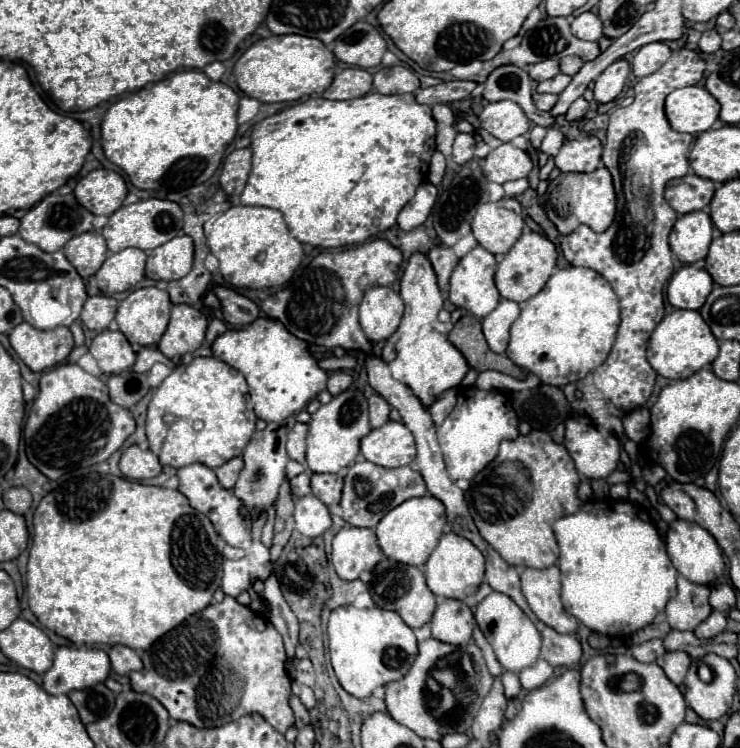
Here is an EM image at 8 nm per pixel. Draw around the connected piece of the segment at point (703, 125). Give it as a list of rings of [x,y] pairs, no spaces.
[[[703,87],[675,89],[665,101],[669,125],[679,133],[703,133],[719,119],[719,101]]]

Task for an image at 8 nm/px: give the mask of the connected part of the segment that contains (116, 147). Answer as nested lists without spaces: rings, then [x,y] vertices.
[[[177,71],[173,77],[151,83],[139,91],[113,103],[101,123],[101,145],[105,157],[121,167],[137,189],[147,191],[181,191],[205,183],[221,165],[227,145],[237,133],[239,95],[219,83],[211,81],[203,71]]]

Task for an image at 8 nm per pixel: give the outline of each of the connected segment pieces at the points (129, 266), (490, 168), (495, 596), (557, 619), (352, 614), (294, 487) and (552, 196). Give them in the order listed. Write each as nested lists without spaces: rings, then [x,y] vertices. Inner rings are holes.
[[[123,249],[107,257],[95,273],[101,293],[113,295],[135,287],[145,277],[145,259],[147,255],[141,249]]]
[[[503,143],[503,147],[493,149],[481,163],[483,175],[493,183],[507,183],[513,179],[523,179],[533,169],[529,155],[511,143]]]
[[[493,591],[477,605],[475,619],[477,619],[479,629],[491,643],[497,661],[501,663],[501,667],[505,671],[521,673],[525,667],[533,667],[537,663],[539,649],[541,649],[541,635],[539,635],[537,627],[533,625],[533,621],[527,619],[527,615],[513,603],[513,599],[509,599],[503,593]]]
[[[555,565],[547,569],[523,569],[521,591],[539,621],[559,633],[575,633],[577,619],[561,603],[561,573]]]
[[[353,605],[337,607],[329,615],[327,631],[329,655],[335,675],[341,687],[357,699],[365,699],[377,687],[401,679],[417,655],[415,633],[403,623],[399,615],[395,615],[395,611],[385,611],[379,607],[355,609]]]
[[[303,471],[301,475],[297,475],[297,477],[293,477],[291,479],[291,491],[297,495],[297,497],[305,497],[305,495],[309,495],[311,493],[311,487],[309,487],[309,473],[307,471]]]
[[[597,167],[593,173],[567,173],[559,175],[555,181],[553,193],[547,193],[547,217],[551,223],[557,227],[561,235],[569,235],[575,231],[579,225],[591,227],[595,233],[603,233],[613,217],[615,217],[615,191],[613,191],[613,181],[611,173],[607,167]]]

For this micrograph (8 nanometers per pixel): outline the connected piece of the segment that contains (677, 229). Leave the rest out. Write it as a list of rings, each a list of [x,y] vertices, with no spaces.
[[[693,211],[681,215],[669,235],[671,251],[679,257],[679,261],[691,265],[699,259],[707,257],[711,243],[713,223],[705,211]]]

